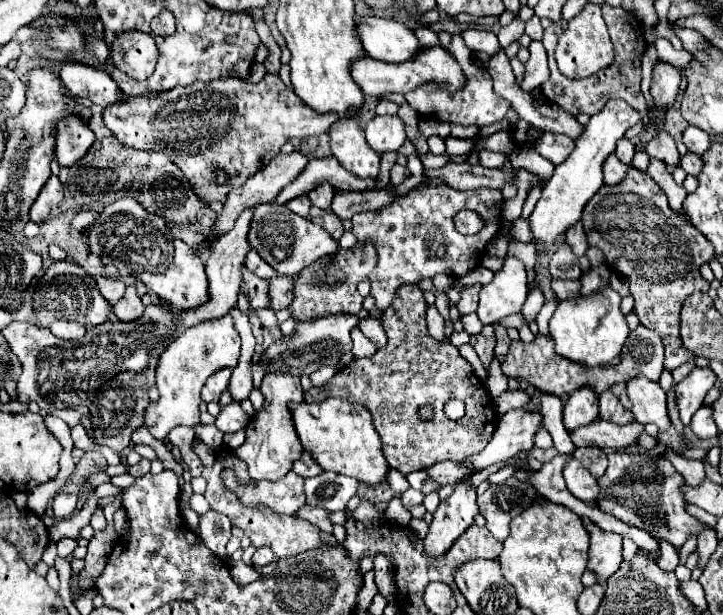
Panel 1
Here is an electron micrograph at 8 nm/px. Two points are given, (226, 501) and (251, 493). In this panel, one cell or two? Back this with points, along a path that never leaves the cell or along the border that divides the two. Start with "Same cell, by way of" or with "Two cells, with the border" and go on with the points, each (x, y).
Two cells, with the border (224, 473), (221, 479), (226, 490), (233, 491), (237, 495), (237, 499), (244, 506), (265, 507), (265, 509), (270, 509), (276, 514), (295, 515)

